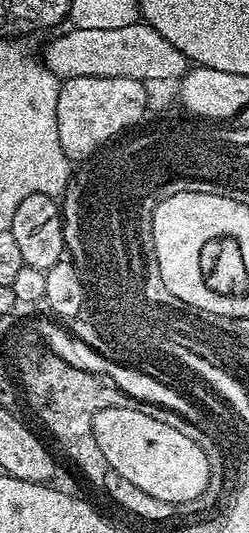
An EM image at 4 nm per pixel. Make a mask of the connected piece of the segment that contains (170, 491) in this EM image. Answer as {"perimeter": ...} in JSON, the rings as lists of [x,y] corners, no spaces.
{"perimeter":[[[139,408],[100,409],[94,415],[94,432],[111,472],[144,489],[148,497],[184,505],[206,491],[210,471],[201,446]]]}

